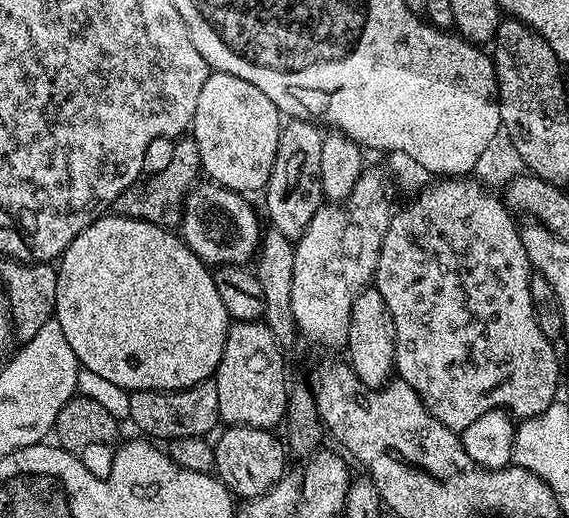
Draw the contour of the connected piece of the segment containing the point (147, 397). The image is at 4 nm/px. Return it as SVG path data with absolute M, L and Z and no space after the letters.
M211 379L201 381L199 385L193 385L187 389L133 390L130 393L128 421L142 432L139 434L165 443L172 439L181 439L184 435L206 437L210 432L213 434L220 425L219 411L220 399L216 399L216 383Z

